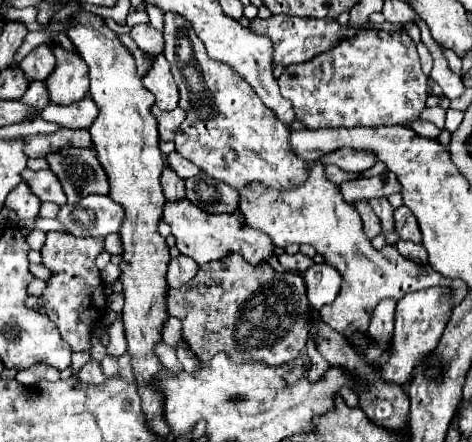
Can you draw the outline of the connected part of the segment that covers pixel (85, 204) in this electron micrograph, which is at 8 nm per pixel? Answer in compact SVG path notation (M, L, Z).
M91 194L77 204L65 204L57 220L73 236L107 236L119 232L123 224L123 208L109 196Z

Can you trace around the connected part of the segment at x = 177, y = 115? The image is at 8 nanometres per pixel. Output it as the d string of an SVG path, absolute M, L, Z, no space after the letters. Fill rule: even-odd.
M153 106L153 116L159 122L159 138L167 142L167 140L175 138L177 130L179 130L179 124L185 120L185 110L175 108L171 112L163 112L157 106Z

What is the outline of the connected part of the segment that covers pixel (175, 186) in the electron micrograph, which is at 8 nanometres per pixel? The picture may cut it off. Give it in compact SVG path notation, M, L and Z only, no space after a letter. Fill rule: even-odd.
M165 168L163 176L161 176L161 186L163 186L165 198L169 202L175 202L175 200L185 198L185 182L175 172L171 172L169 168Z

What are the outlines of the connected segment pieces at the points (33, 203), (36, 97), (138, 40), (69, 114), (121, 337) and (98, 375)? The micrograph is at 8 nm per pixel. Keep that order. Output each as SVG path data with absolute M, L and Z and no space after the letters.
M21 182L19 186L15 186L15 190L11 190L11 194L5 200L5 206L17 212L21 220L27 220L27 218L37 218L41 202L31 194L31 190L27 190L25 182Z
M31 82L21 100L23 100L23 104L29 104L29 106L35 106L37 110L43 110L49 104L49 94L45 88L45 82Z
M139 24L139 26L131 28L131 38L139 46L139 50L145 52L147 56L157 58L159 54L163 54L163 48L165 48L163 34L159 30L155 30L151 24Z
M87 96L83 100L79 100L77 104L71 106L57 106L57 104L49 104L43 112L41 118L47 122L55 122L61 128L71 128L71 130L89 130L91 124L95 122L99 110L95 106L95 102Z
M117 320L109 326L109 346L107 346L107 354L113 358L121 358L127 352L127 342L125 342L125 332L123 332L123 322Z
M89 362L87 366L83 366L79 372L79 378L85 384L103 384L103 380L105 380L99 364L95 364L95 362Z

